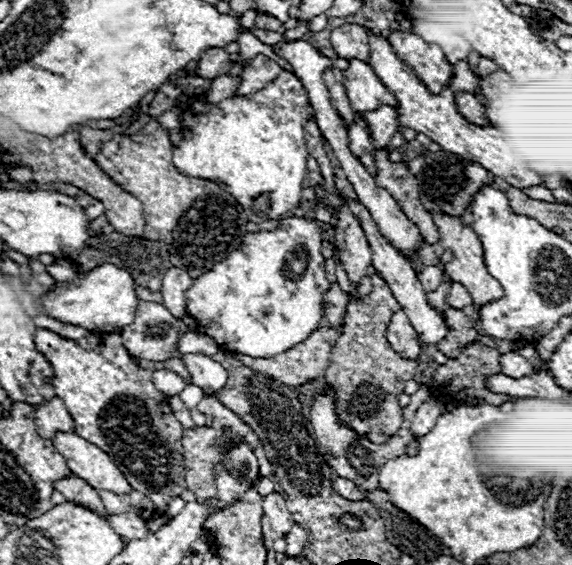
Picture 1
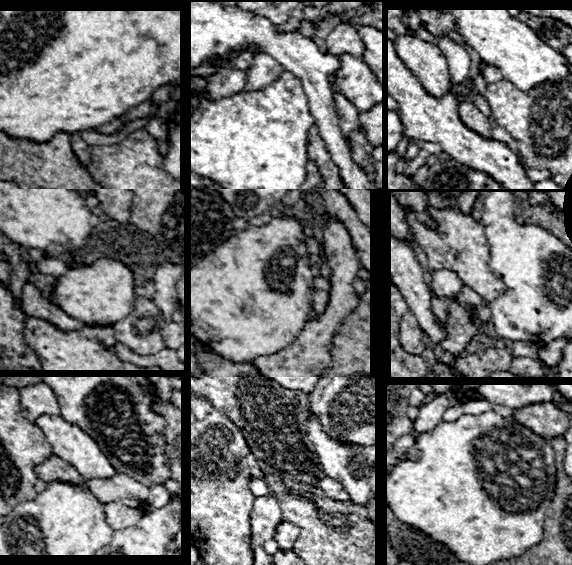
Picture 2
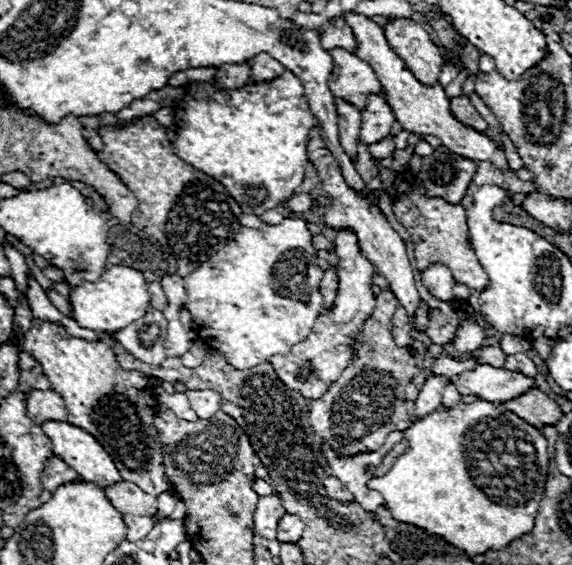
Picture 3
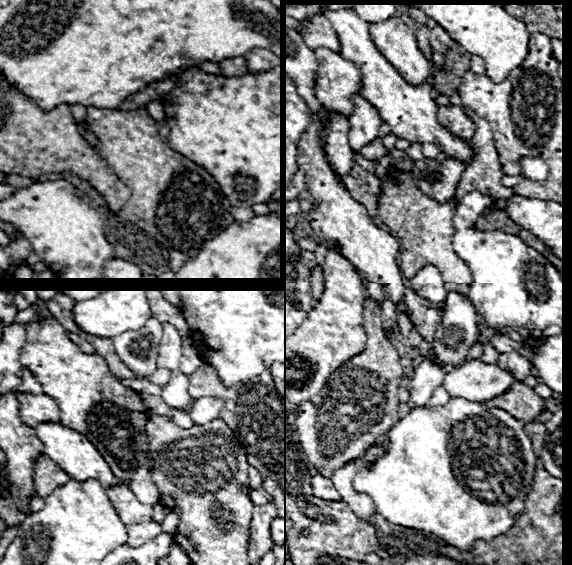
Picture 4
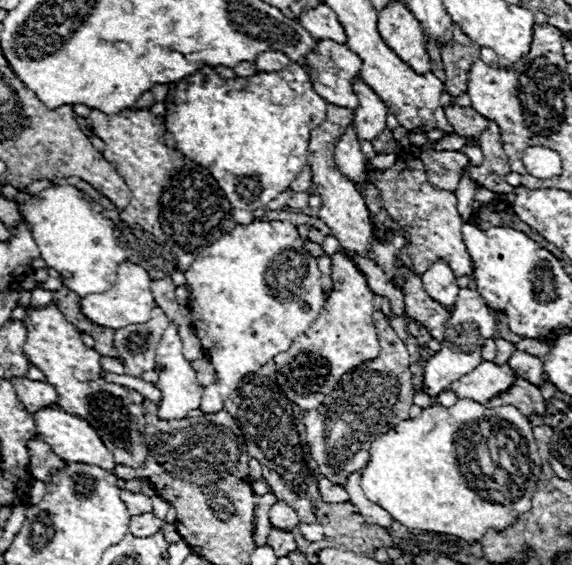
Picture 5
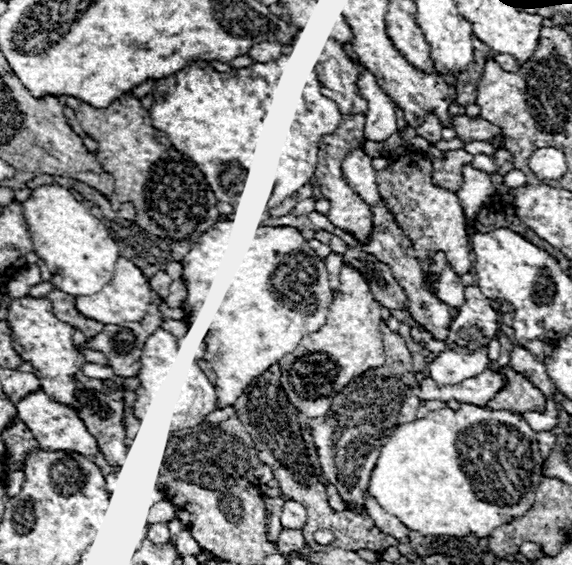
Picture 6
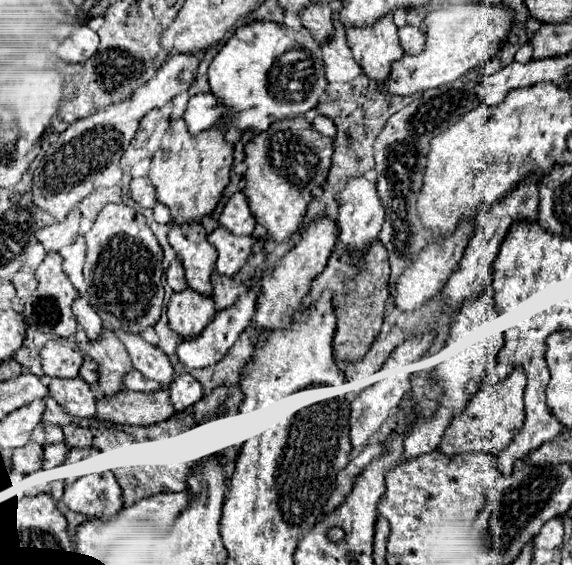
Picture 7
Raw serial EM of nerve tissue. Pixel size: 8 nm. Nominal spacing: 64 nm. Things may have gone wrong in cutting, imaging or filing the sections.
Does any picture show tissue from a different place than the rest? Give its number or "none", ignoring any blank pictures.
7

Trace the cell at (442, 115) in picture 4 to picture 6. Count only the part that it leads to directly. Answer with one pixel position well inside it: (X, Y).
(471, 130)

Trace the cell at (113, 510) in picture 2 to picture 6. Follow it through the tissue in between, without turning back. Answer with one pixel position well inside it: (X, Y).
(160, 533)

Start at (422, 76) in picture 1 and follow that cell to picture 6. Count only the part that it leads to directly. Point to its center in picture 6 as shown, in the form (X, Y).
(409, 39)

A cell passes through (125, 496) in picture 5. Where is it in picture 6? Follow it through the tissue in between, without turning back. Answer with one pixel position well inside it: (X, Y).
(162, 512)

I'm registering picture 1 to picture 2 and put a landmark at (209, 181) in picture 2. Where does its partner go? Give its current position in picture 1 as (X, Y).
(209, 180)

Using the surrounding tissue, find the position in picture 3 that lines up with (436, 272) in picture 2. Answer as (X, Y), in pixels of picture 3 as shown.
(427, 269)

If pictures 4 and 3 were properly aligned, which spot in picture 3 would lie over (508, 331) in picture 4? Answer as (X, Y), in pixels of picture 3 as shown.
(519, 332)

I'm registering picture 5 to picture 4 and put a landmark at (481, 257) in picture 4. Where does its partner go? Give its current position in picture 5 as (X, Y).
(491, 252)

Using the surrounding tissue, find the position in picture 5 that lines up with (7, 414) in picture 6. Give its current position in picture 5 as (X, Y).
(21, 420)

